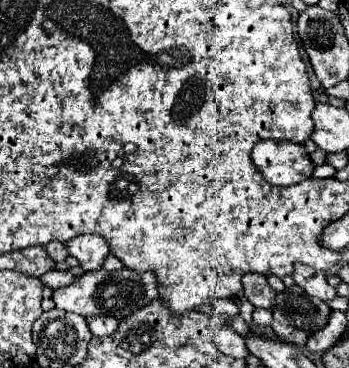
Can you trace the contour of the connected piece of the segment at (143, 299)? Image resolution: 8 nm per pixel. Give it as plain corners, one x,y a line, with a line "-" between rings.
119,269
119,271
93,271
93,273
83,273
79,275
71,285
55,289
53,291
53,301
57,309
71,311
83,317
93,317
93,315
111,315
117,321
125,319
127,315
135,313
137,309
145,307
153,299
159,297
157,291
157,277
153,273
135,273
131,269

